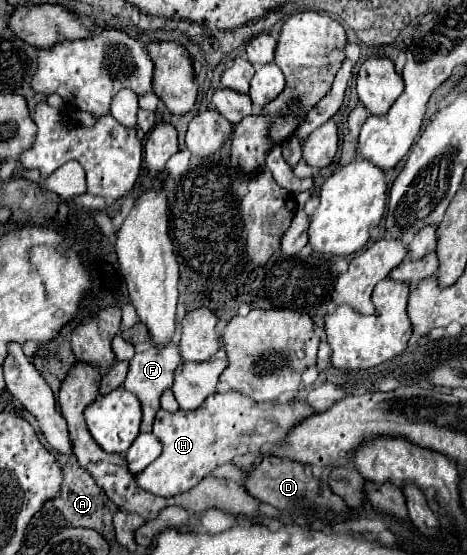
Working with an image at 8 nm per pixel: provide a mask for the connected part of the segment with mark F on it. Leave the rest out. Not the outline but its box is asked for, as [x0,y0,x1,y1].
[125,344,181,432]

